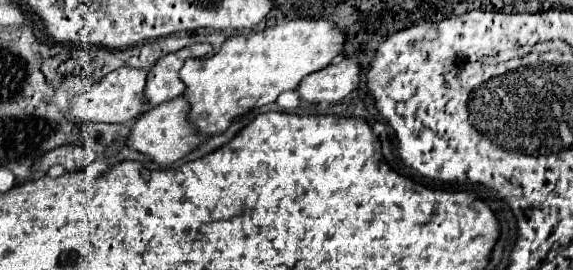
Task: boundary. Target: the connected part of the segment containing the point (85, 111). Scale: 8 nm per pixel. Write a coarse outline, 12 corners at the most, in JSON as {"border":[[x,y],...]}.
{"border":[[119,68],[77,96],[71,116],[137,120],[147,70]]}

